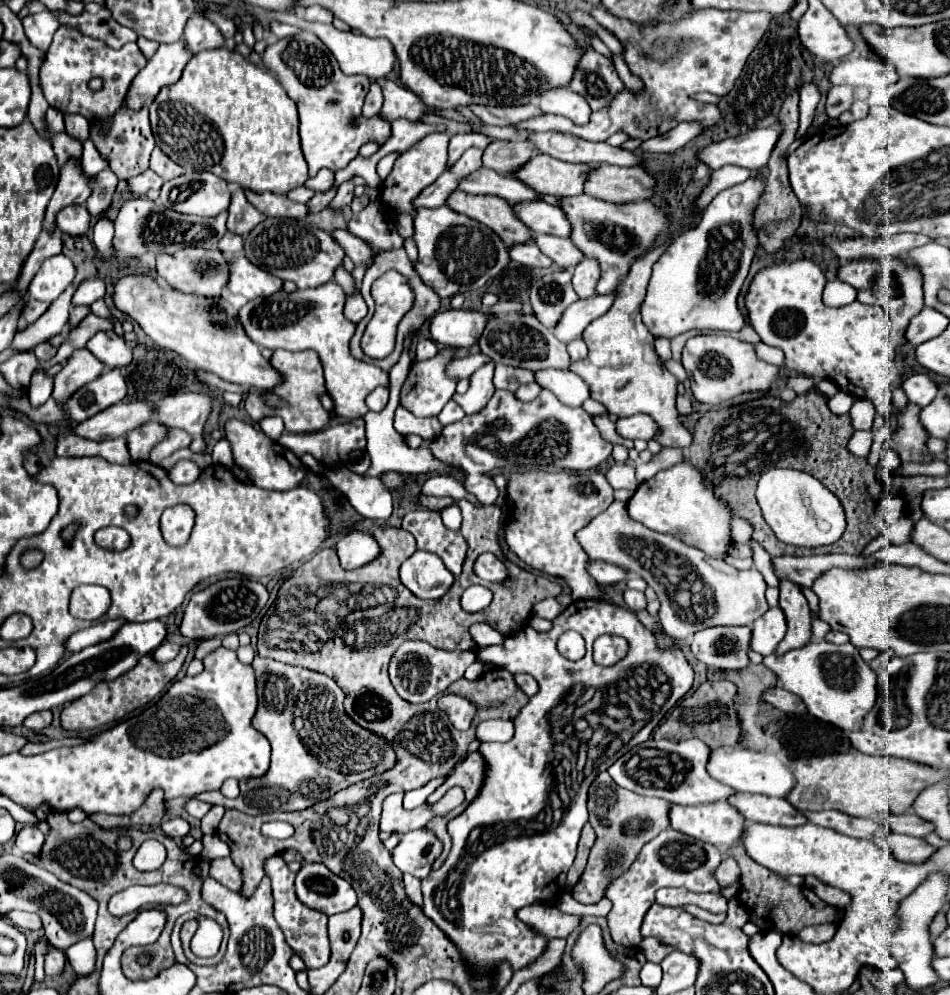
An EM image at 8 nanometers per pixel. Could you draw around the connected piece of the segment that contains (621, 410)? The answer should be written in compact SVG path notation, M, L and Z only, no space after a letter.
M672 238L664 240L656 248L650 248L642 258L632 264L630 272L620 280L620 292L612 308L604 316L596 318L582 334L588 346L588 356L584 360L572 362L570 370L584 378L584 382L588 382L590 396L600 402L608 410L608 414L616 414L618 418L648 414L658 424L658 434L654 436L654 440L660 446L688 448L692 442L692 434L682 426L676 412L678 378L664 368L662 360L654 350L654 338L652 334L648 334L648 328L640 320L640 306L646 294L652 266L664 254L670 242Z

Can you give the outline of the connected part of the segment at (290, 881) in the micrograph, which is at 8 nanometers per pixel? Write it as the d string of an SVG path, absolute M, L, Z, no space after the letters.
M272 856L266 862L266 876L272 880L272 894L274 894L274 918L282 928L288 946L304 960L308 968L320 968L330 958L330 942L328 942L328 916L304 906L294 892L294 874L288 870L286 862L280 856Z

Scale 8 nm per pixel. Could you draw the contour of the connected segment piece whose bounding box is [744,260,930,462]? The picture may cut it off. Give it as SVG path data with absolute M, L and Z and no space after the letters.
M794 260L760 268L744 296L752 328L760 334L764 344L784 352L786 368L792 372L834 380L852 396L872 400L876 412L892 418L892 424L896 426L896 434L886 448L898 452L900 460L930 462L930 458L924 458L928 452L924 446L928 432L918 420L920 408L908 404L900 416L892 416L896 372L892 368L894 348L888 338L884 310L880 310L880 306L860 304L858 300L842 308L826 306L822 302L824 280L820 266L812 260Z

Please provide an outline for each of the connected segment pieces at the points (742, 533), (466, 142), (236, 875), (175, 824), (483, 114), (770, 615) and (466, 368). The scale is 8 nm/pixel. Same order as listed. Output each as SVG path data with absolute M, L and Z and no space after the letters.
M732 518L730 520L730 540L732 542L750 542L750 534L752 534L750 528L752 526L746 520Z
M456 134L450 138L450 148L448 148L448 168L452 166L452 162L458 162L458 158L462 156L462 152L468 146L478 146L478 148L486 148L488 142L492 142L492 138L482 136L482 134Z
M218 858L210 862L210 876L228 886L230 890L240 890L240 870L234 866L232 858Z
M172 818L162 824L162 830L170 838L184 838L190 832L190 824L184 818Z
M534 104L528 106L468 106L484 124L510 126L532 116L540 114L540 108Z
M770 608L764 616L760 616L754 622L750 648L762 656L768 656L780 644L784 634L786 634L784 612L780 608Z
M474 354L474 356L466 356L466 358L456 358L450 366L450 376L458 376L458 378L468 378L474 370L478 370L482 364L490 362L484 354Z

